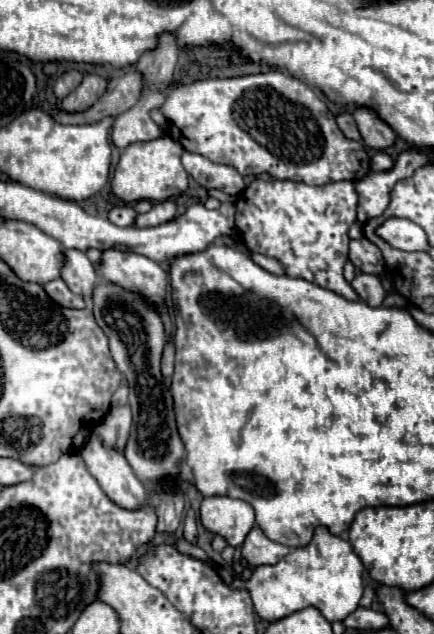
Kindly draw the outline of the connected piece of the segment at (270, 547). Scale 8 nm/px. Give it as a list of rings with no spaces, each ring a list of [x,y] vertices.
[[[252,527],[250,533],[246,535],[244,543],[242,543],[242,557],[252,565],[274,565],[278,563],[284,555],[288,555],[288,547],[280,545],[276,541],[270,541],[260,527]]]

